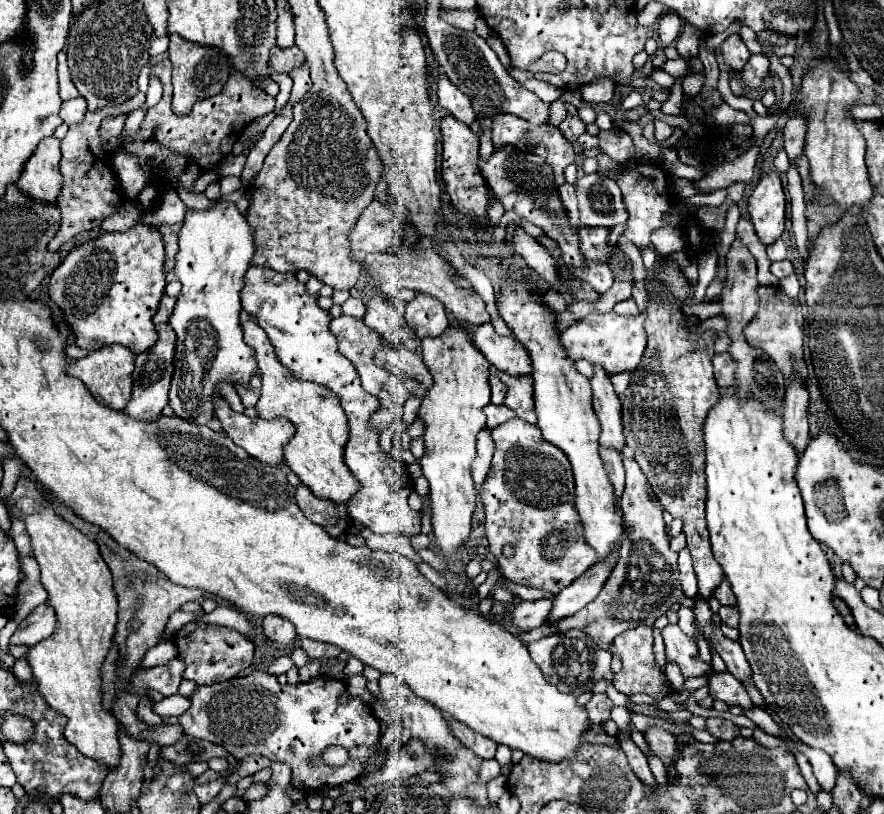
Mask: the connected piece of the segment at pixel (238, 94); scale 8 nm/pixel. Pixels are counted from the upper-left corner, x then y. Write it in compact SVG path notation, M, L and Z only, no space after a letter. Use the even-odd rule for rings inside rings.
M168 59L162 63L156 63L152 67L152 73L156 73L162 79L164 95L158 105L146 111L144 123L132 141L134 145L128 147L130 153L140 157L144 171L152 175L152 183L138 193L138 199L142 201L144 207L152 205L154 199L162 195L162 193L156 193L156 187L161 187L161 179L167 179L164 185L171 185L168 179L172 177L174 181L180 181L190 191L194 181L202 173L210 171L216 163L220 163L232 151L232 145L238 141L238 137L242 135L248 123L252 123L256 117L262 117L274 111L274 97L254 87L252 81L244 77L242 71L236 71L228 79L228 85L224 87L220 95L200 99L194 103L190 113L176 115L172 111L172 83L170 83L172 63ZM178 173L184 173L184 175L178 175Z

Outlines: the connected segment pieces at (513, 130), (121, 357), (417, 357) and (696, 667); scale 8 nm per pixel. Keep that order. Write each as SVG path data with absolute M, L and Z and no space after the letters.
M496 115L494 117L494 121L492 121L492 141L494 141L494 147L512 143L518 149L524 149L528 153L536 153L536 155L544 157L554 169L556 185L564 183L564 169L574 161L574 155L576 155L574 145L560 133L558 127L552 127L548 123L534 125L534 123L528 123L528 121L520 119L520 117L516 117L516 115Z
M108 345L98 351L90 351L84 359L72 361L68 365L68 375L84 381L84 385L90 389L90 393L106 407L124 411L130 397L132 397L132 373L134 373L134 353L126 349L124 345Z
M404 345L402 347L384 347L384 349L380 349L380 353L376 353L376 365L382 365L384 369L394 375L404 372L408 377L426 385L428 389L432 387L432 375L424 363L420 349L410 353L410 349L406 349Z
M666 625L662 629L666 659L680 665L684 677L698 677L710 673L710 665L698 659L698 645L694 637L688 637L678 625Z

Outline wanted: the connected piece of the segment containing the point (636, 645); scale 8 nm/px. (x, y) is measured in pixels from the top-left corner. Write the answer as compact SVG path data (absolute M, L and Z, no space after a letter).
M640 625L636 629L628 629L628 633L622 633L620 637L616 637L610 651L620 655L620 659L622 659L622 671L618 675L614 675L614 679L612 679L612 685L620 693L626 693L626 695L646 693L646 695L652 695L658 699L664 699L670 695L670 687L666 685L664 671L658 667L656 657L654 657L654 639L652 639L650 627Z

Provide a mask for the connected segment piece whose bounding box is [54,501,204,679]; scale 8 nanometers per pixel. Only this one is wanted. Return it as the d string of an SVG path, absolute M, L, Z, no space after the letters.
M54 501L56 511L68 519L74 527L78 527L80 531L84 531L90 539L94 539L100 547L100 553L104 557L104 561L108 563L112 577L114 577L114 591L118 595L118 625L116 625L116 635L114 641L120 647L120 663L122 663L122 679L126 679L132 669L136 669L140 665L140 659L144 657L144 653L154 647L164 633L166 621L168 617L178 611L186 601L198 601L204 597L202 589L188 589L188 587L180 587L168 581L168 577L158 571L152 563L146 563L144 559L134 557L132 553L128 553L122 545L118 545L108 533L104 533L100 527L72 515L64 505Z

